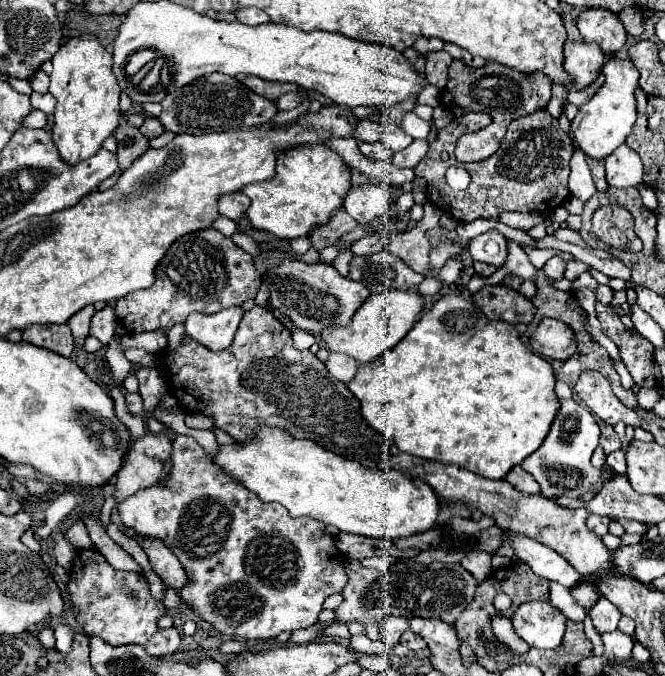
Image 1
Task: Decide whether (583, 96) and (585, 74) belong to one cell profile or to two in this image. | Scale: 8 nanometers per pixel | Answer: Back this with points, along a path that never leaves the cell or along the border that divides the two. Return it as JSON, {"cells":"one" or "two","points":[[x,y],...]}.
{"cells":"two","points":[[572,84],[574,86],[574,89],[585,89],[586,87],[592,85],[594,81],[596,81],[597,76],[600,74],[600,71],[602,71]]}

